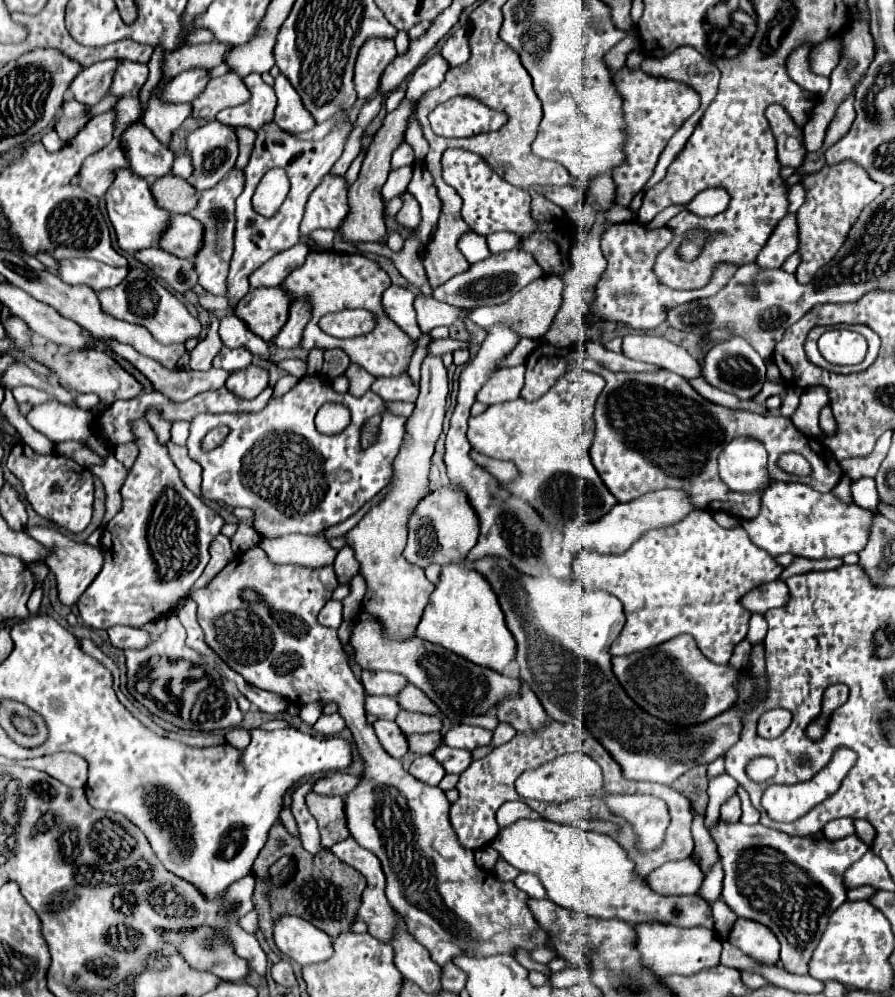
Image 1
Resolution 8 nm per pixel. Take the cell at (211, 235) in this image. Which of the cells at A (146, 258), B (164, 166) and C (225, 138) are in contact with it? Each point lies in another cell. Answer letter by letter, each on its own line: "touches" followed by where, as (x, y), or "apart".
A: touches (195, 271)
B: apart
C: touches (218, 181)

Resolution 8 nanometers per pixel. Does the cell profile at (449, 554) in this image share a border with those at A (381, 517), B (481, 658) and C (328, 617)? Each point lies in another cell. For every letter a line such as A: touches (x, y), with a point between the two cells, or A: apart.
A: touches (408, 531)
B: touches (453, 563)
C: apart

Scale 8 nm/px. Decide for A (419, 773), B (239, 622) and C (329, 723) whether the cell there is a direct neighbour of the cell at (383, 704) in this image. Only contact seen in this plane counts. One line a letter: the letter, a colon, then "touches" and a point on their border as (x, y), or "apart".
A: apart
B: touches (364, 705)
C: apart

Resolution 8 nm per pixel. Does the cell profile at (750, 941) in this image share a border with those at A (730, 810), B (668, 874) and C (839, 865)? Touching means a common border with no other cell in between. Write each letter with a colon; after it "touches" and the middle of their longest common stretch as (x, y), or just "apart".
A: apart
B: apart
C: touches (767, 927)

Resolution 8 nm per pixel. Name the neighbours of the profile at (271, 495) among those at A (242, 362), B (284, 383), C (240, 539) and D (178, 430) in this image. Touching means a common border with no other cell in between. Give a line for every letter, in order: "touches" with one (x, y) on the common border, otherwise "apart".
A: apart
B: touches (285, 393)
C: touches (257, 532)
D: touches (188, 434)

